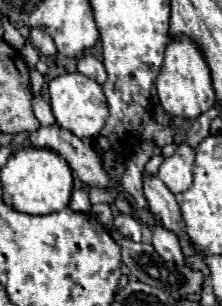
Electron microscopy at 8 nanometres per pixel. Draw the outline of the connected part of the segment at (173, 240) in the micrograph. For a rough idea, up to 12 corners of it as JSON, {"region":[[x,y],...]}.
{"region":[[153,228],[153,244],[165,262],[185,264],[171,230]]}

